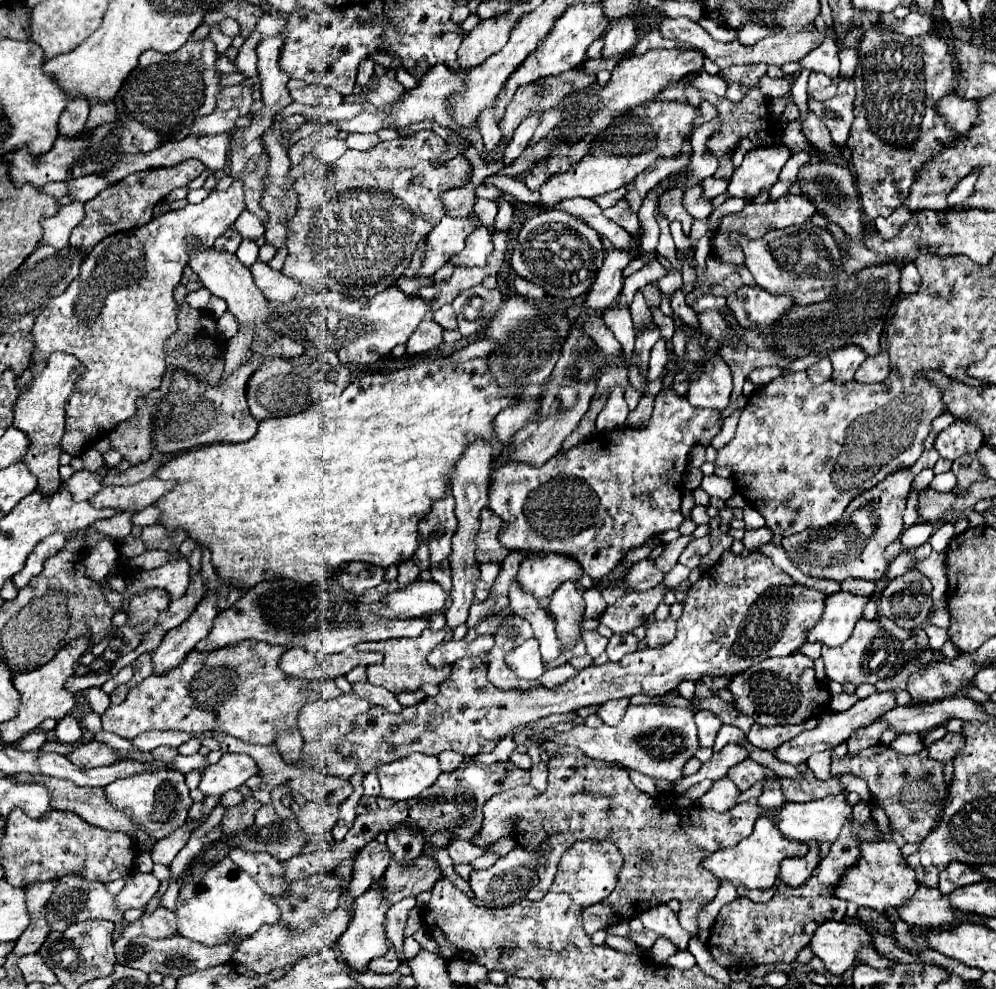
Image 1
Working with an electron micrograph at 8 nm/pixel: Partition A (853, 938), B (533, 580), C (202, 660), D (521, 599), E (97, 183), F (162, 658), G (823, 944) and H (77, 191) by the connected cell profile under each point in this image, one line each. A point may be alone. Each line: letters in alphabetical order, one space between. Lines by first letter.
A G
B
C
D
E H
F

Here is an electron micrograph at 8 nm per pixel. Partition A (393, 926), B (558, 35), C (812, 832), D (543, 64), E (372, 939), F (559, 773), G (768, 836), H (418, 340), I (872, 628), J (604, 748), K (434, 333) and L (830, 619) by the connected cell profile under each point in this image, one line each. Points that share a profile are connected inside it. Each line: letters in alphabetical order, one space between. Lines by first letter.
A
B D
C
E
F
G
H K
I
J
L

